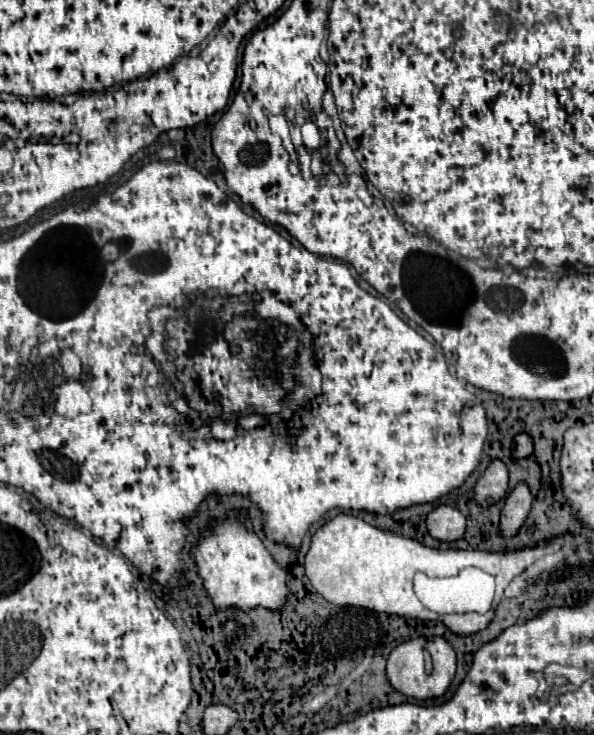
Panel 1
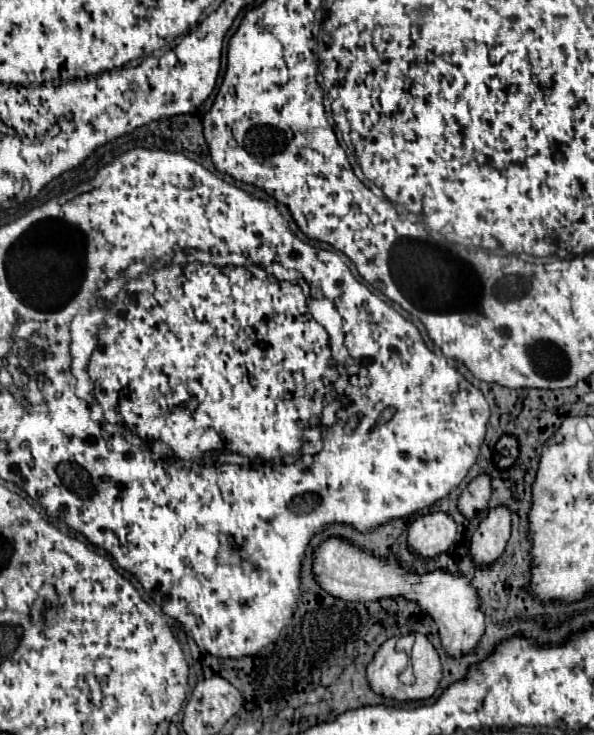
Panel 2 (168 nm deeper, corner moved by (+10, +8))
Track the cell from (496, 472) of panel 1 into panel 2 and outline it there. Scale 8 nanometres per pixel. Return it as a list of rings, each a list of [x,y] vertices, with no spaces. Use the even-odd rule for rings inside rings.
[[[478,475],[462,491],[456,505],[464,517],[472,519],[476,513],[480,513],[488,507],[488,499],[490,499],[490,479],[486,475]]]

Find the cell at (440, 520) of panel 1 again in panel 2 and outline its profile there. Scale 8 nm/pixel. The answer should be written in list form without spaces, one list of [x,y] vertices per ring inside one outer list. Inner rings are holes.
[[[446,513],[418,517],[408,529],[408,549],[424,559],[434,559],[454,545],[456,523]]]

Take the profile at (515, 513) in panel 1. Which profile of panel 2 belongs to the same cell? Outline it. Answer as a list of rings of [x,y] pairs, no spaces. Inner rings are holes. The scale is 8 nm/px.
[[[506,507],[490,509],[488,517],[470,537],[468,555],[478,567],[490,567],[500,555],[510,537],[510,511]]]

